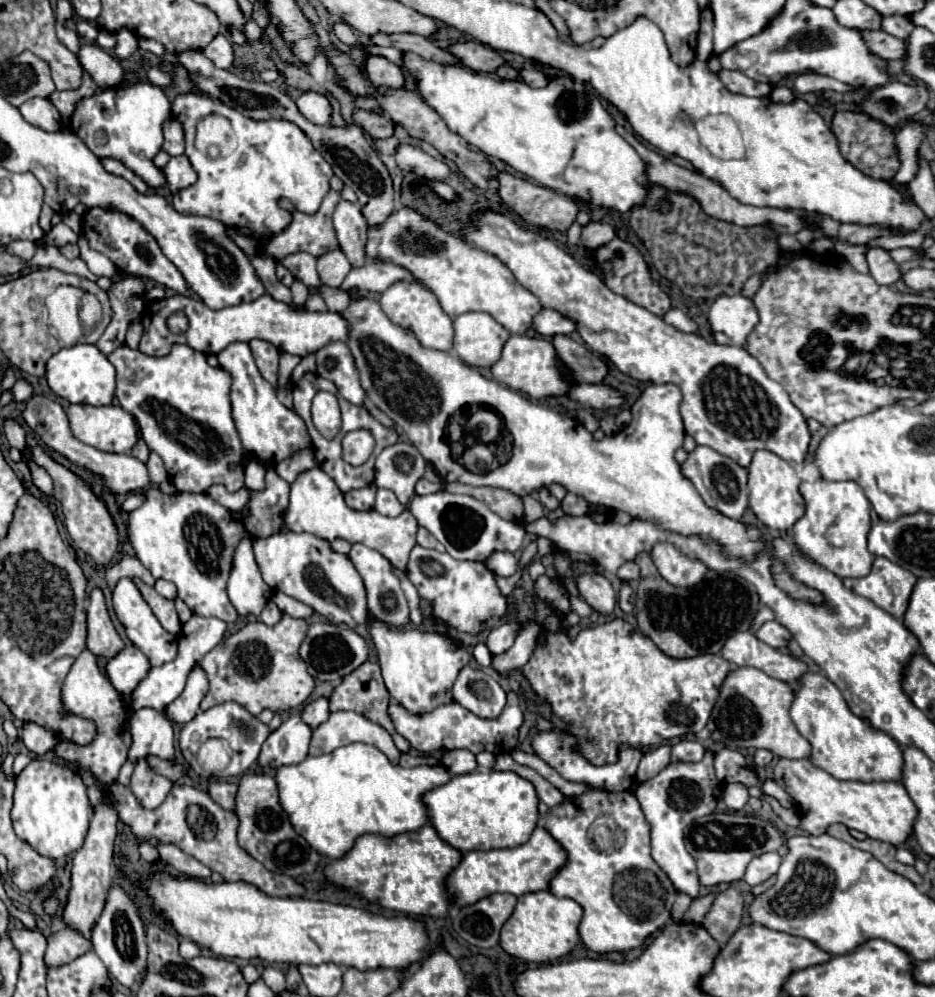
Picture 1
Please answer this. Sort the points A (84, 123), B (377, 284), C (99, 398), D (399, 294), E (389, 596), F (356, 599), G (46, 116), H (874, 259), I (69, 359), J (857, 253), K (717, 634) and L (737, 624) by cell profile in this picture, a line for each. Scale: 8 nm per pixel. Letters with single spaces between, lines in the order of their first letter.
A
B
C I
D
E
F
G
H
J
K L

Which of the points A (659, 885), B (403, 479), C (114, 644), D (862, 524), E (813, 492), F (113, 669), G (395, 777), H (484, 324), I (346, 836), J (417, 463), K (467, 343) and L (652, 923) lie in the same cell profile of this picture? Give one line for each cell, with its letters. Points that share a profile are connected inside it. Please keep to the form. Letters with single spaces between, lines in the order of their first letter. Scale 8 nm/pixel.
A L
B J
C
D E
F
G I
H K

